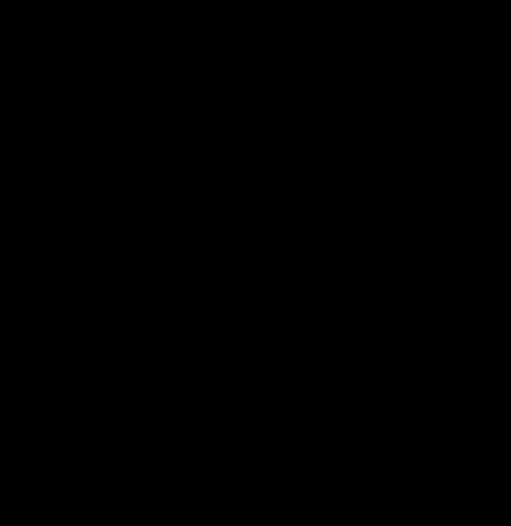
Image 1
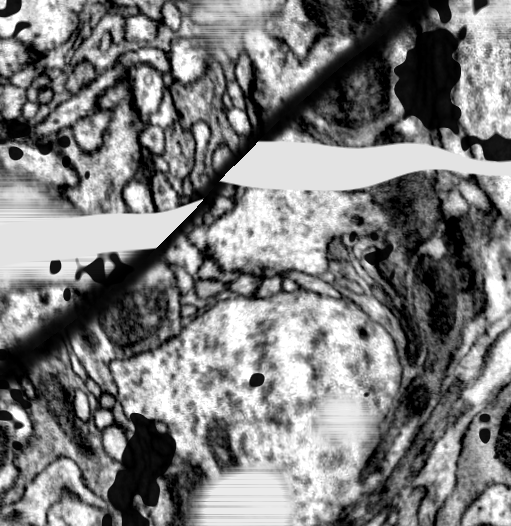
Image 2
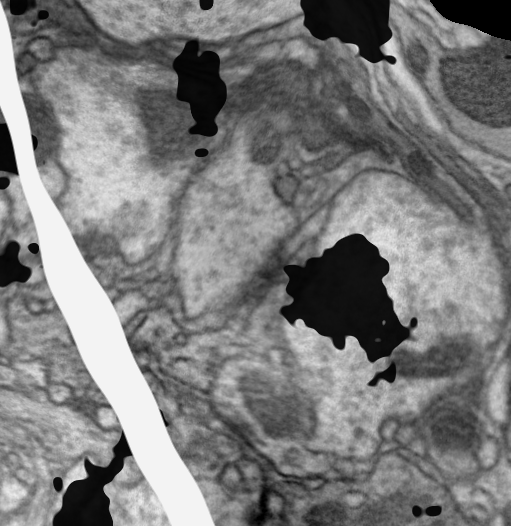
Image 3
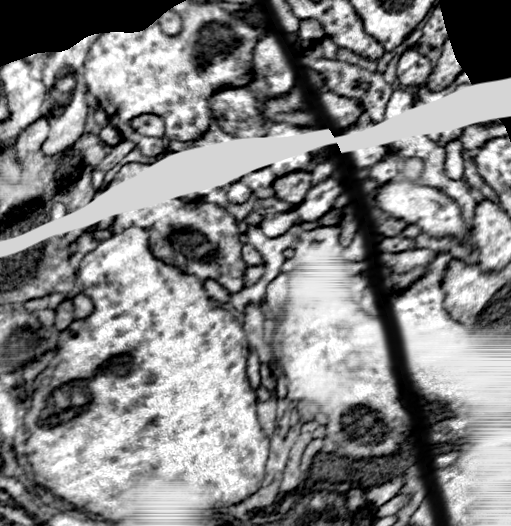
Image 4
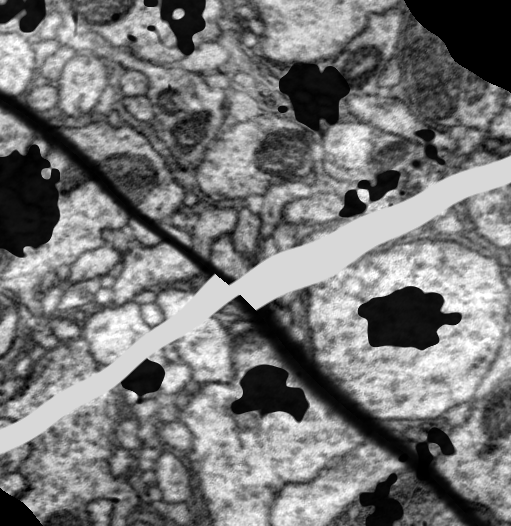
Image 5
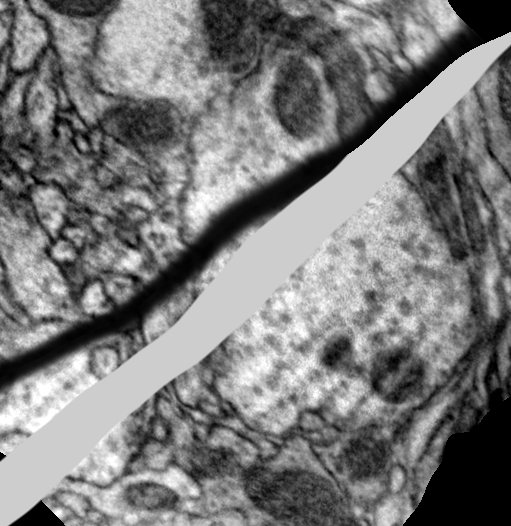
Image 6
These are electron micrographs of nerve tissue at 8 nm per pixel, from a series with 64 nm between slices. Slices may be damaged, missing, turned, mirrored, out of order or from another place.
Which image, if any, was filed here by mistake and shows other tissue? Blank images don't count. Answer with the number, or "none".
5

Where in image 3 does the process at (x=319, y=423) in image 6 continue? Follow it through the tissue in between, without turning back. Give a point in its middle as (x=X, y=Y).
(x=389, y=429)

